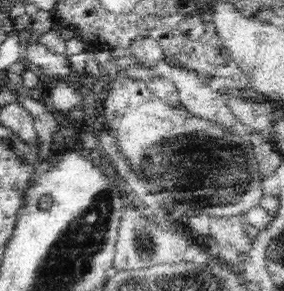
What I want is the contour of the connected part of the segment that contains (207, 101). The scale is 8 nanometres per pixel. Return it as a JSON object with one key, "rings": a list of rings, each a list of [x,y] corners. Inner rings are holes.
{"rings":[[[166,57],[160,59],[152,69],[130,69],[128,71],[128,77],[136,77],[136,79],[142,79],[148,83],[150,77],[166,77],[174,83],[174,87],[178,89],[178,99],[180,99],[180,105],[184,109],[188,109],[192,115],[196,117],[202,117],[202,119],[208,119],[208,121],[214,121],[214,123],[220,123],[222,127],[226,127],[228,131],[232,131],[234,135],[240,135],[240,137],[250,137],[250,127],[246,127],[242,121],[238,121],[238,117],[234,115],[234,111],[228,107],[228,95],[218,89],[214,91],[210,87],[210,79],[204,79],[202,75],[198,75],[196,71],[192,69],[186,69],[182,65],[176,65],[176,63],[168,63]]]}

